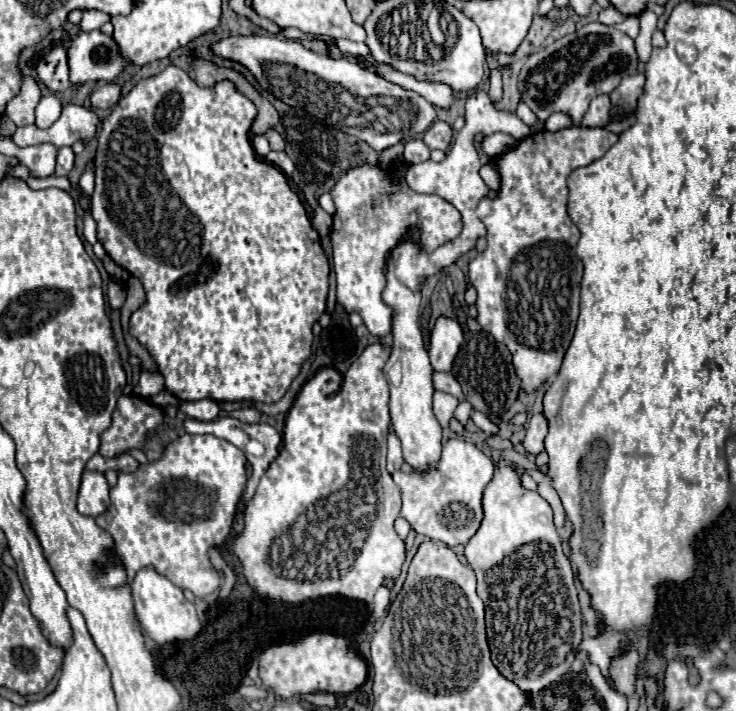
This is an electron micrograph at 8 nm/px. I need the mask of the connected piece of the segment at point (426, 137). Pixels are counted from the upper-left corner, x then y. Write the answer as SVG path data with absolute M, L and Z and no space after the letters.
M436 121L436 123L432 123L426 129L426 133L422 135L422 141L426 143L428 149L442 149L442 151L446 151L450 147L450 143L452 143L452 135L454 133L452 133L452 127L448 123Z

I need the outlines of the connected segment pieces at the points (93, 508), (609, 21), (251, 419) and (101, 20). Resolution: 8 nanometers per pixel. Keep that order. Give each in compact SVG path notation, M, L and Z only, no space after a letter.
M84 471L80 493L78 493L78 511L82 515L96 517L104 507L108 507L108 481L100 471Z
M614 7L602 9L602 11L598 13L598 21L604 23L604 25L616 25L616 23L622 23L624 19L626 19L626 17L624 17L618 9L614 9Z
M238 409L228 412L226 415L236 417L236 419L244 421L244 423L258 423L260 421L260 413L256 409Z
M92 9L92 11L84 11L84 15L82 15L82 21L80 21L80 31L92 31L92 29L100 29L106 21L108 21L110 17L106 15L106 13L102 13L102 11L96 11L96 9Z

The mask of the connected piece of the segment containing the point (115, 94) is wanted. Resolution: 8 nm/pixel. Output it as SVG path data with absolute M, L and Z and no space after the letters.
M108 83L90 95L90 105L92 109L110 109L116 105L118 97L120 97L120 85Z

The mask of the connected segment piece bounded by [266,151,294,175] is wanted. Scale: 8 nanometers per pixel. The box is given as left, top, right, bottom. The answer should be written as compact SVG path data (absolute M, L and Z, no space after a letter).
M270 151L268 155L266 155L266 161L268 163L272 163L272 165L276 165L276 167L280 167L286 175L290 175L292 171L294 171L294 163L288 159L288 155L284 155L284 153L278 153L278 151Z

